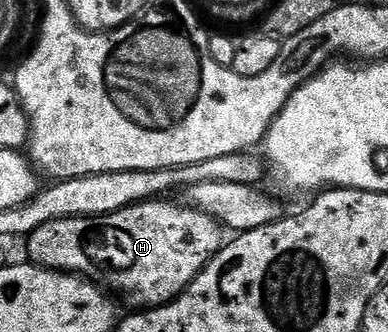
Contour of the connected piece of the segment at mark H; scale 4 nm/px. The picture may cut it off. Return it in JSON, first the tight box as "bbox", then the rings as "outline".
{"bbox":[27,199,223,307],"outline":[[[154,199],[152,201],[139,201],[136,205],[129,205],[125,209],[120,209],[114,213],[108,213],[102,217],[68,217],[67,219],[55,219],[43,223],[43,227],[39,227],[33,233],[29,234],[27,244],[29,244],[29,257],[28,260],[32,264],[40,265],[42,269],[55,269],[58,271],[68,271],[78,275],[84,275],[102,286],[108,287],[110,290],[118,289],[121,293],[126,293],[129,297],[134,297],[138,301],[138,306],[152,307],[154,305],[165,305],[168,301],[174,301],[193,280],[199,276],[205,269],[205,265],[218,251],[221,250],[223,238],[223,226],[220,221],[217,221],[211,215],[207,215],[198,209],[192,209],[191,206],[186,204],[169,201],[173,199]]]}

